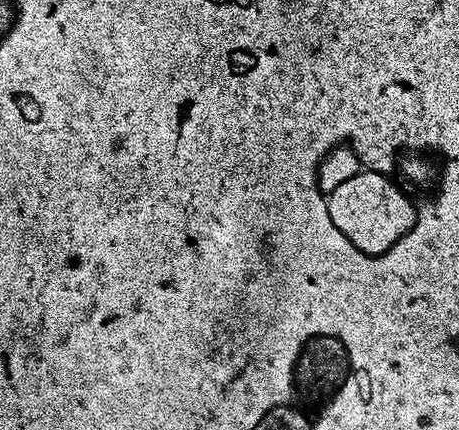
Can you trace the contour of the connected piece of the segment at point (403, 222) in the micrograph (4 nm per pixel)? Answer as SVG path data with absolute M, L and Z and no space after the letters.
M354 171L351 177L346 177L343 181L339 180L334 188L329 190L326 202L328 203L328 215L332 215L332 223L342 232L353 245L370 257L380 255L388 251L408 231L412 231L414 220L418 217L415 202L410 202L410 197L393 181L393 176L376 173L373 171Z

